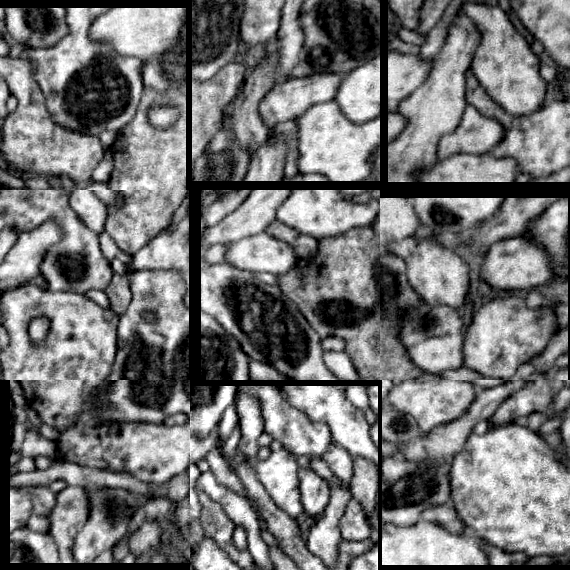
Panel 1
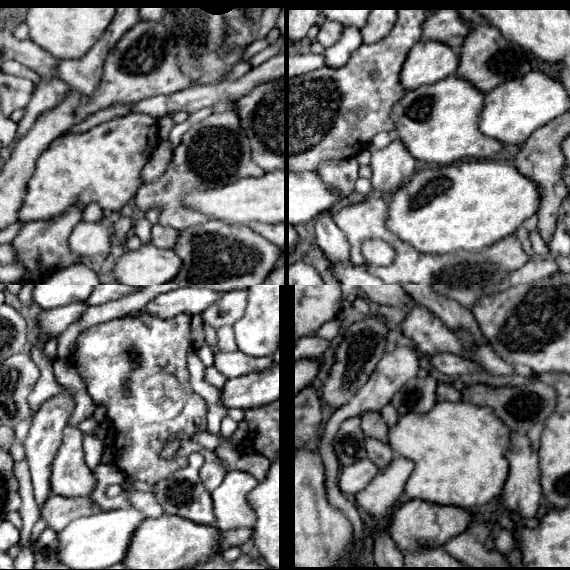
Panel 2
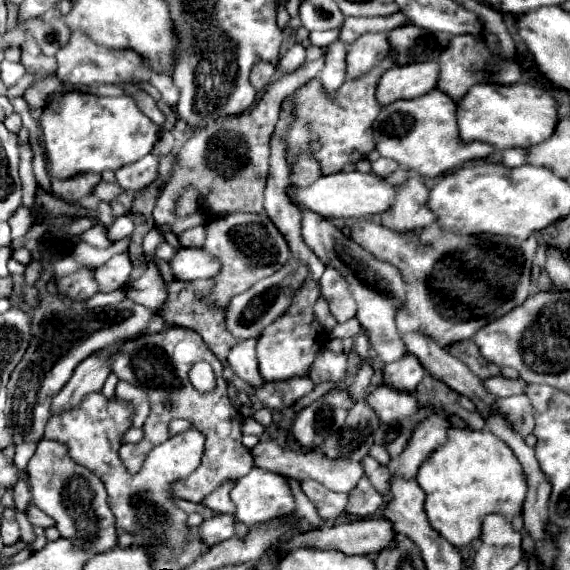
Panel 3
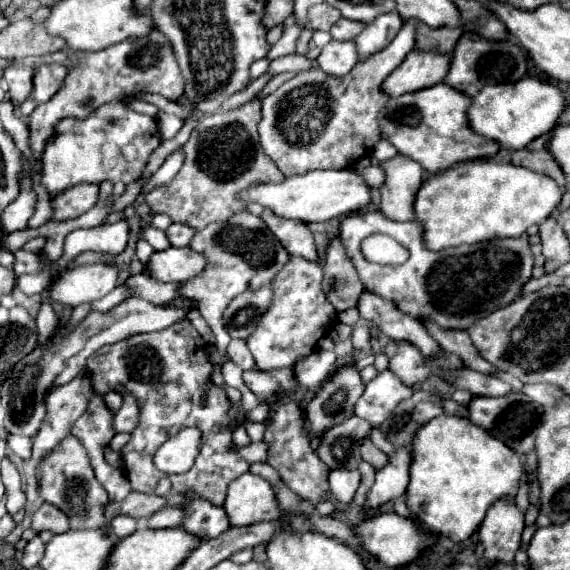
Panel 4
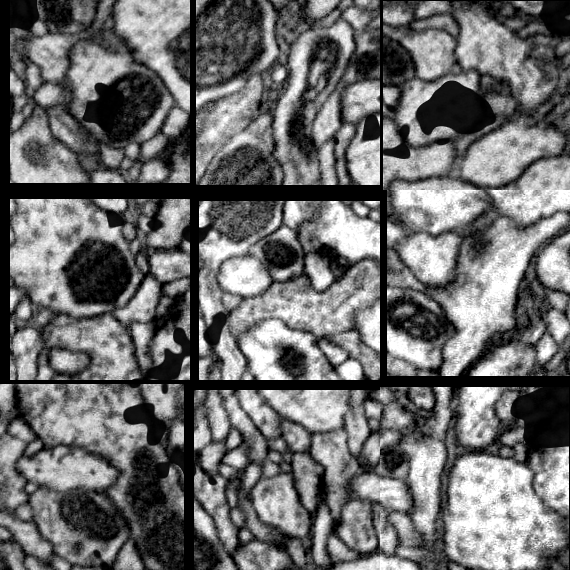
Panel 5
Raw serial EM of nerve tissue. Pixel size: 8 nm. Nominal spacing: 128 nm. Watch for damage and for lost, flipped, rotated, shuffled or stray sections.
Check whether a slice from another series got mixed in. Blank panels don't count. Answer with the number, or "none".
none

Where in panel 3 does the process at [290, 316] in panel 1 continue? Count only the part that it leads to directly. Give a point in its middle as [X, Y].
[285, 350]

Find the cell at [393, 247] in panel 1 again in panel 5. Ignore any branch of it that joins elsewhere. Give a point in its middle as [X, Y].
[336, 228]

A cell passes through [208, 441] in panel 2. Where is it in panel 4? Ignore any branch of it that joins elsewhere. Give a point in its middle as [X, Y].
[257, 453]

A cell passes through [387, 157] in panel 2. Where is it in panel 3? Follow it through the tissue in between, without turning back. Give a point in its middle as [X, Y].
[410, 209]

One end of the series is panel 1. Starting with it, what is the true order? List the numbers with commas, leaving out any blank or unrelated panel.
1, 5, 3, 4, 2

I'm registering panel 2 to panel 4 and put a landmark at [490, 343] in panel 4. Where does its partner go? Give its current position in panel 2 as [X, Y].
[496, 329]

